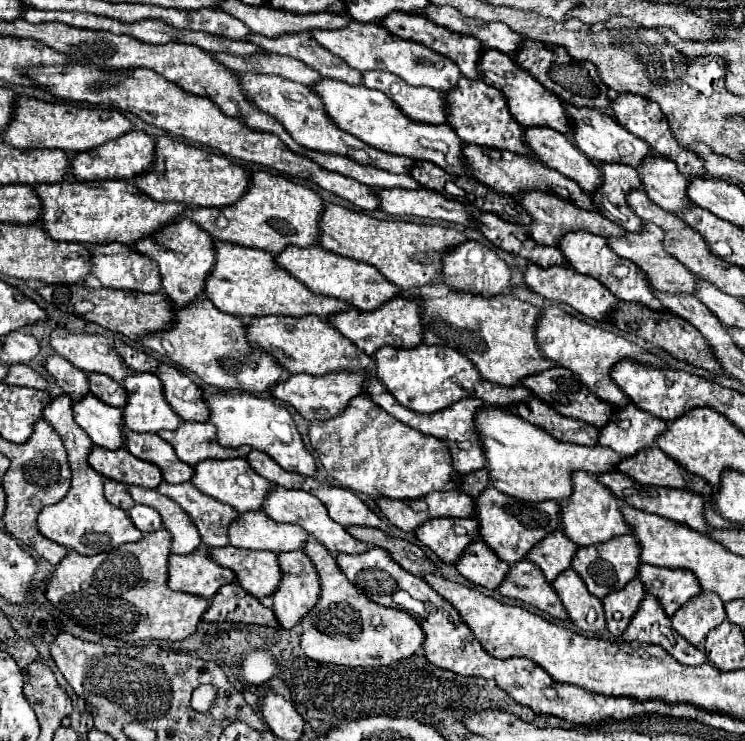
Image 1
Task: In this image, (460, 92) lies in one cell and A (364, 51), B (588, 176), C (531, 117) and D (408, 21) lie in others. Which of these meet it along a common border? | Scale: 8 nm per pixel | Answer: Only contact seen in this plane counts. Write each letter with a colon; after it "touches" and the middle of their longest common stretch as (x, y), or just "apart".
A: touches (455, 86)
B: touches (525, 142)
C: touches (506, 102)
D: touches (470, 78)

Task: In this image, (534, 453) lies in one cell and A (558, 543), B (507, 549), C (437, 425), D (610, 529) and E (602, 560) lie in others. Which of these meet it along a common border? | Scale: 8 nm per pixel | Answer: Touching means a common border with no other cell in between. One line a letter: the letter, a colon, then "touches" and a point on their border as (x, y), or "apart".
A: apart
B: touches (521, 498)
C: touches (477, 435)
D: touches (572, 483)
E: apart

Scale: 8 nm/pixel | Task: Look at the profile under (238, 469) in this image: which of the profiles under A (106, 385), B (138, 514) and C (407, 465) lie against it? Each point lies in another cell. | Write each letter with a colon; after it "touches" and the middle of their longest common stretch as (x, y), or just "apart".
A: apart
B: apart
C: apart

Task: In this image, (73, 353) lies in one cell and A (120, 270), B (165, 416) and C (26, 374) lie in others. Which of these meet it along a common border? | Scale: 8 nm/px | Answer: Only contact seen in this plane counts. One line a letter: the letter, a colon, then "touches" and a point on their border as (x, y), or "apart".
A: apart
B: touches (126, 377)
C: apart

